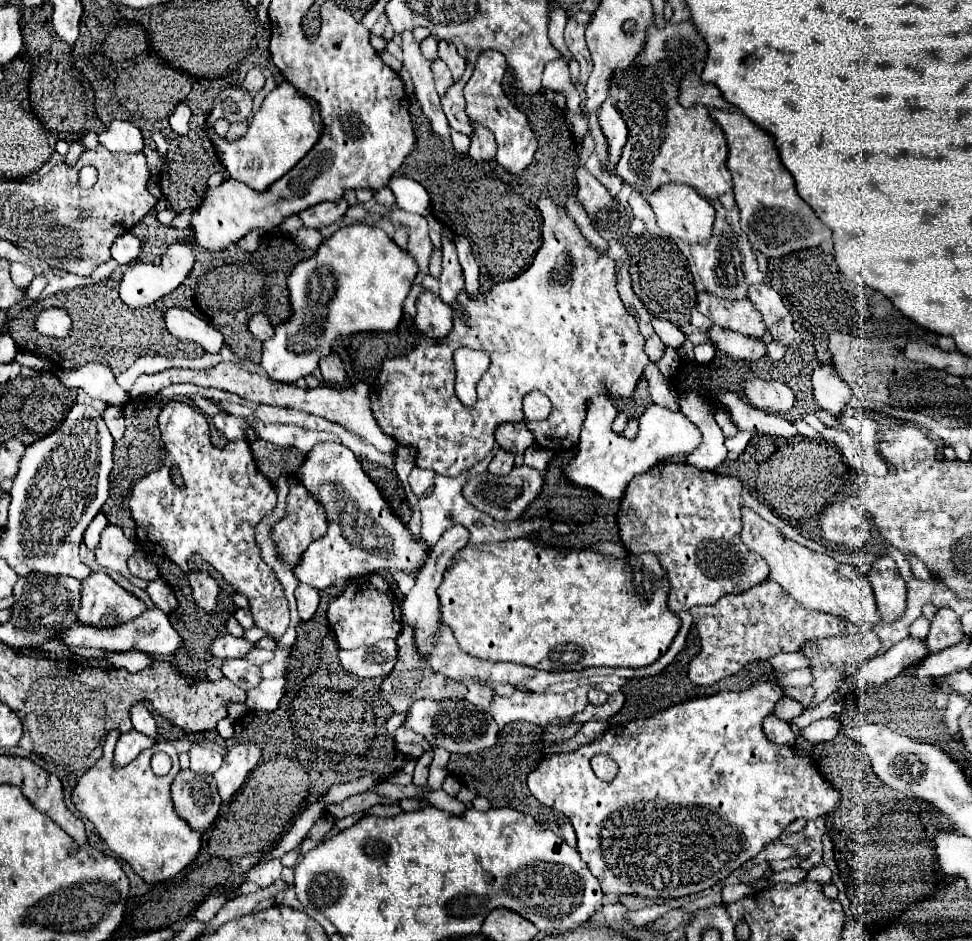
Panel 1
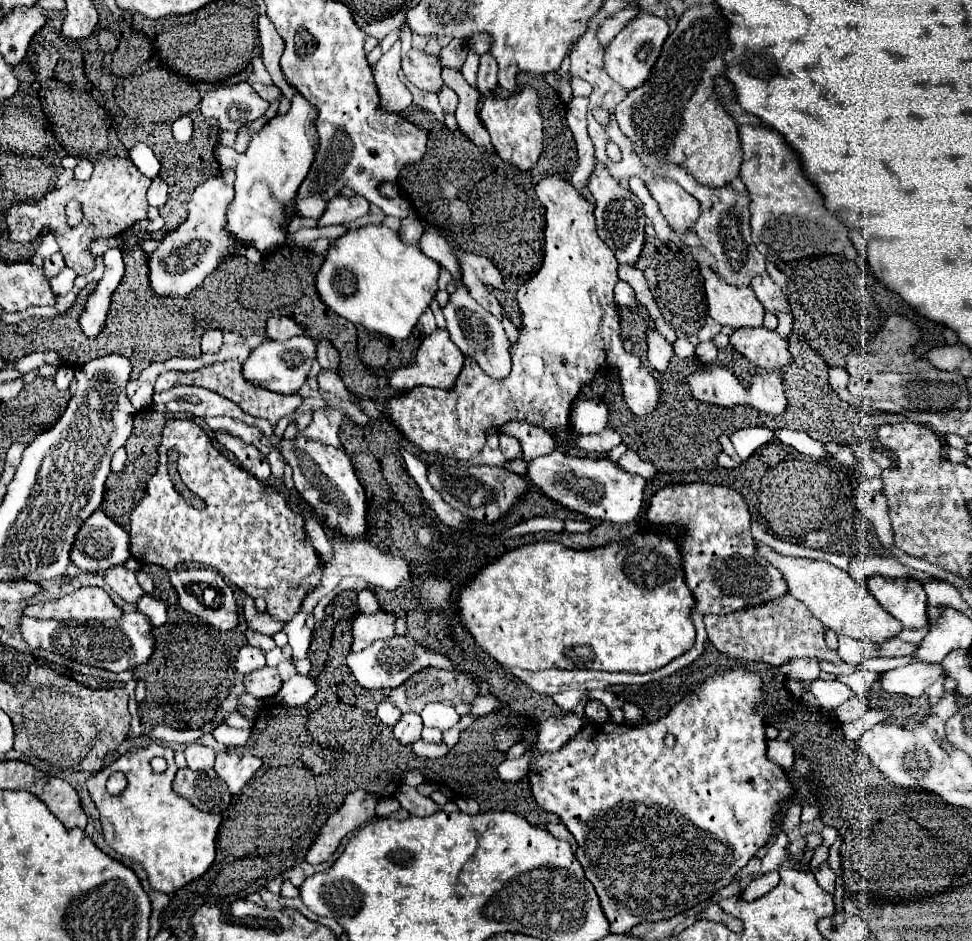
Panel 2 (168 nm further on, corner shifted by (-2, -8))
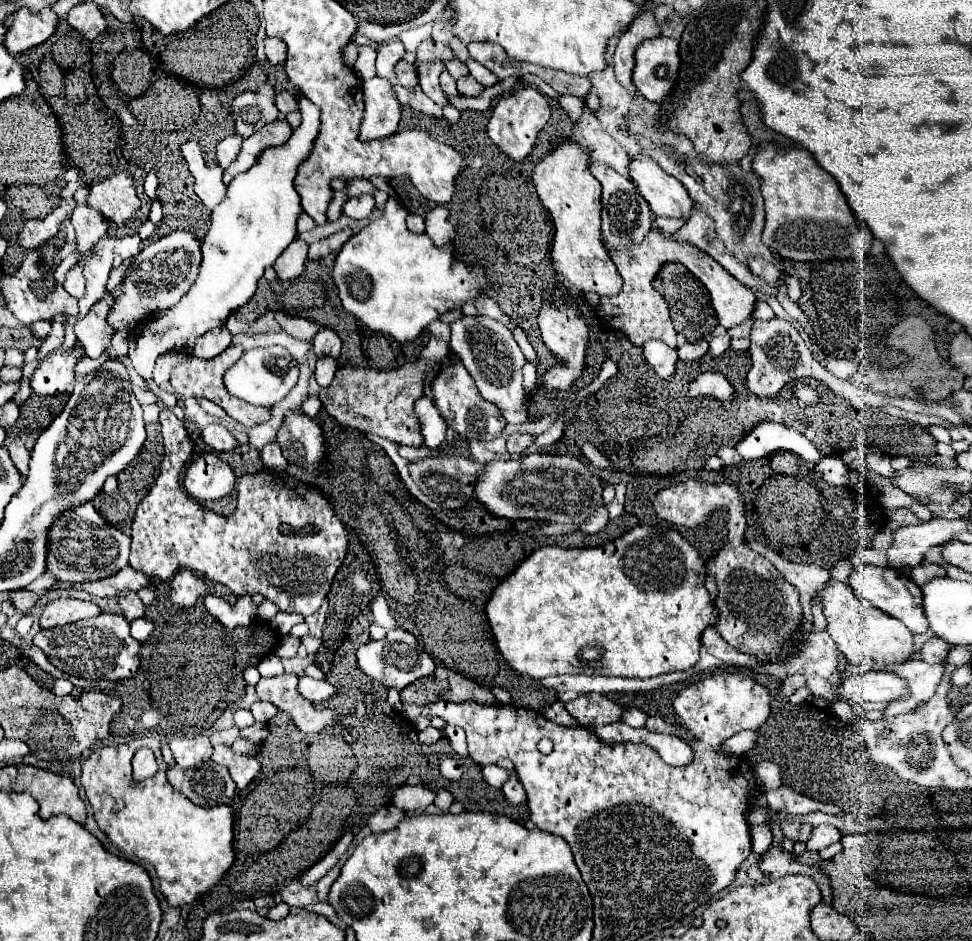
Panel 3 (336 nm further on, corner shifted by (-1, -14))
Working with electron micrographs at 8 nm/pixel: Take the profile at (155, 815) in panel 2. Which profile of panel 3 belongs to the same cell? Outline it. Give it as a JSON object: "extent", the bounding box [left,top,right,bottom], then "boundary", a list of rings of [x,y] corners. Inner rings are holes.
{"extent":[82,736,236,906],"boundary":[[[144,736],[130,740],[126,744],[110,744],[102,746],[96,752],[92,752],[86,760],[82,760],[82,786],[86,790],[86,798],[94,810],[94,818],[100,826],[100,830],[110,838],[110,842],[122,850],[124,854],[142,858],[150,864],[154,864],[156,874],[160,878],[162,892],[170,906],[184,906],[192,904],[196,898],[206,894],[210,888],[214,888],[224,874],[230,870],[230,866],[236,860],[232,842],[234,842],[234,810],[228,804],[220,804],[216,808],[202,808],[190,802],[184,794],[174,790],[166,780],[166,762],[160,754],[160,742],[154,736]],[[146,746],[154,752],[156,758],[160,758],[160,770],[142,782],[134,782],[132,778],[132,756],[134,752]]]}

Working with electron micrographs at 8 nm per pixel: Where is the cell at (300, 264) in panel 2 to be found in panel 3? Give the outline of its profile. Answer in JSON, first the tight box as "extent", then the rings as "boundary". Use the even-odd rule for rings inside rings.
{"extent":[236,256,368,368],"boundary":[[[328,256],[328,258],[318,260],[318,262],[306,262],[306,268],[304,268],[302,276],[298,276],[294,280],[288,280],[288,282],[282,282],[282,280],[268,282],[266,278],[262,278],[262,282],[258,282],[256,296],[246,306],[242,306],[236,312],[236,316],[252,322],[252,320],[260,318],[262,314],[266,314],[268,310],[286,310],[288,314],[298,314],[298,316],[310,318],[310,320],[318,322],[320,326],[334,328],[336,334],[342,338],[342,354],[340,354],[338,360],[348,362],[348,364],[356,364],[356,366],[362,366],[362,368],[368,366],[368,362],[362,354],[356,318],[342,308],[340,298],[338,298],[338,288],[336,288],[334,278],[332,278],[334,260],[336,260],[336,256],[332,256],[332,258]],[[336,302],[338,302],[338,308],[336,308]]]}

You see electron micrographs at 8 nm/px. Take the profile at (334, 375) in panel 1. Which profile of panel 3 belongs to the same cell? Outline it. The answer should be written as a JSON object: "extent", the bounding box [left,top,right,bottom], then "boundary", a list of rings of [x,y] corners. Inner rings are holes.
{"extent":[314,328,340,358],"boundary":[[[320,328],[320,332],[314,336],[314,352],[316,356],[334,356],[338,358],[340,356],[340,338],[338,334],[332,330],[332,328]]]}

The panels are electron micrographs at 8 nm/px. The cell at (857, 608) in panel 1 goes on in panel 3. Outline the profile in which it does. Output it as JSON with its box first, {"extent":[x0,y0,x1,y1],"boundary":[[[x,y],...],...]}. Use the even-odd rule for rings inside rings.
{"extent":[818,580,914,670],"boundary":[[[830,580],[818,594],[820,602],[824,604],[824,616],[828,622],[826,630],[840,648],[840,652],[846,654],[850,666],[884,670],[886,666],[902,664],[914,656],[914,634],[900,620],[870,606],[870,602],[854,596],[848,584]]]}

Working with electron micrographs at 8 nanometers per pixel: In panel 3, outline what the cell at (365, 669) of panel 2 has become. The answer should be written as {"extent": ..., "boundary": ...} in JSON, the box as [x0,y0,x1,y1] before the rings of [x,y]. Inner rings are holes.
{"extent":[358,628,436,688],"boundary":[[[394,628],[386,634],[386,638],[382,640],[370,640],[368,644],[358,648],[358,666],[362,668],[362,672],[366,676],[370,676],[374,682],[384,684],[386,688],[406,688],[408,684],[412,684],[418,678],[430,676],[436,668],[434,660],[418,648],[418,640],[414,634],[404,632],[402,628]]]}

